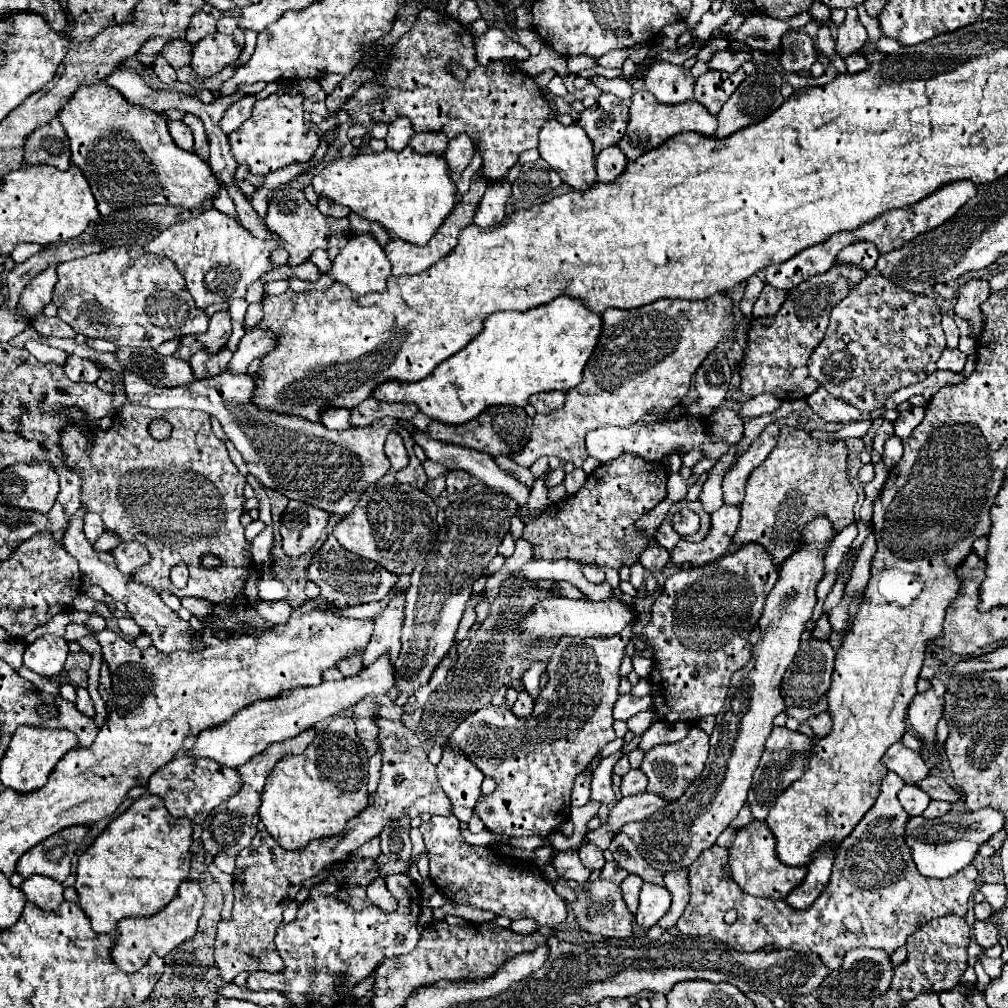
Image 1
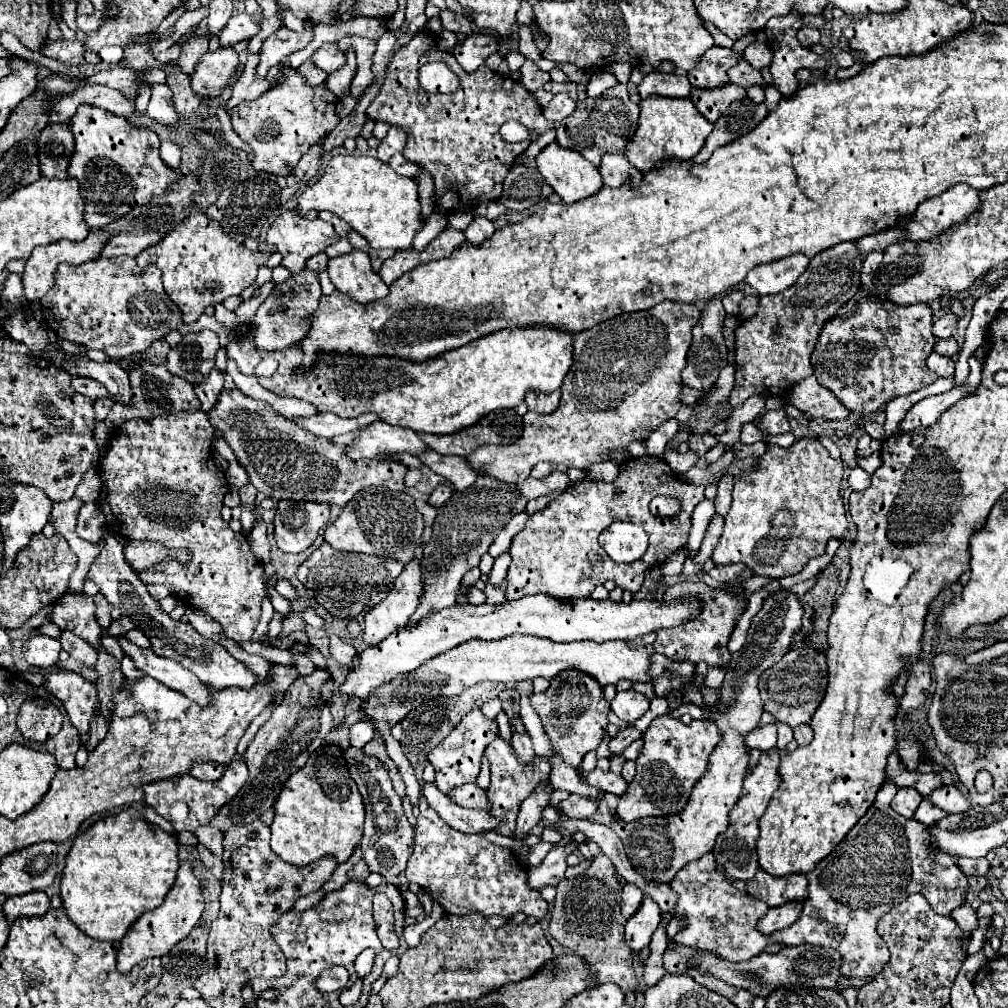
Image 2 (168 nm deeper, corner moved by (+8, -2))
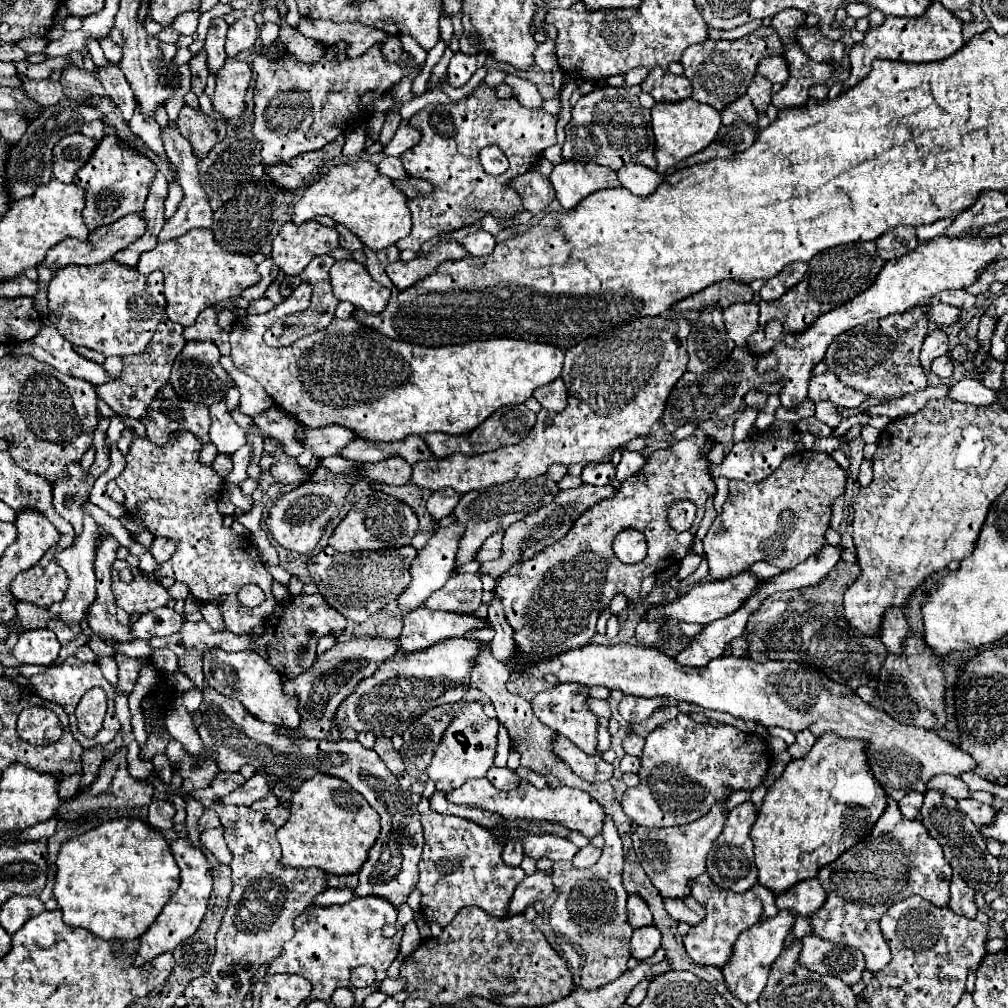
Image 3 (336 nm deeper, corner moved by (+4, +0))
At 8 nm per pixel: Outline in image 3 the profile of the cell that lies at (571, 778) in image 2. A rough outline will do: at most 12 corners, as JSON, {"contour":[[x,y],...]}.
{"contour":[[623,844],[589,868],[553,864],[549,924],[585,950],[581,988],[627,970]]}

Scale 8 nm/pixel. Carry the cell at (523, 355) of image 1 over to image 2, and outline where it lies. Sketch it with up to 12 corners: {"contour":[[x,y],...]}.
{"contour":[[503,328],[423,364],[255,350],[227,356],[319,412],[451,434],[559,390],[573,336]]}

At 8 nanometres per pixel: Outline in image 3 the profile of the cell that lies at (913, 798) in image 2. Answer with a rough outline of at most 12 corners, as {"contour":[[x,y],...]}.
{"contour":[[911,792],[899,802],[907,820],[917,818],[923,794]]}

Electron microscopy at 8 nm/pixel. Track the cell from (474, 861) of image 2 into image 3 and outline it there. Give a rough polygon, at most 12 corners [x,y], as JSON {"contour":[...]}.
{"contour":[[423,798],[421,914],[507,916],[525,878],[477,824]]}

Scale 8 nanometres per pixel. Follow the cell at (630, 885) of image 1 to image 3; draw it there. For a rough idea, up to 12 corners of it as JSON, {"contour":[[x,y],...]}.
{"contour":[[629,896],[627,922],[631,928],[653,926],[653,916],[639,900]]}

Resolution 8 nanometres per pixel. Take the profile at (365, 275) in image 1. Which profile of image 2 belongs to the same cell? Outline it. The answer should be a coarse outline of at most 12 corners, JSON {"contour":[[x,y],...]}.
{"contour":[[363,250],[331,258],[327,274],[361,304],[385,298],[387,284]]}

